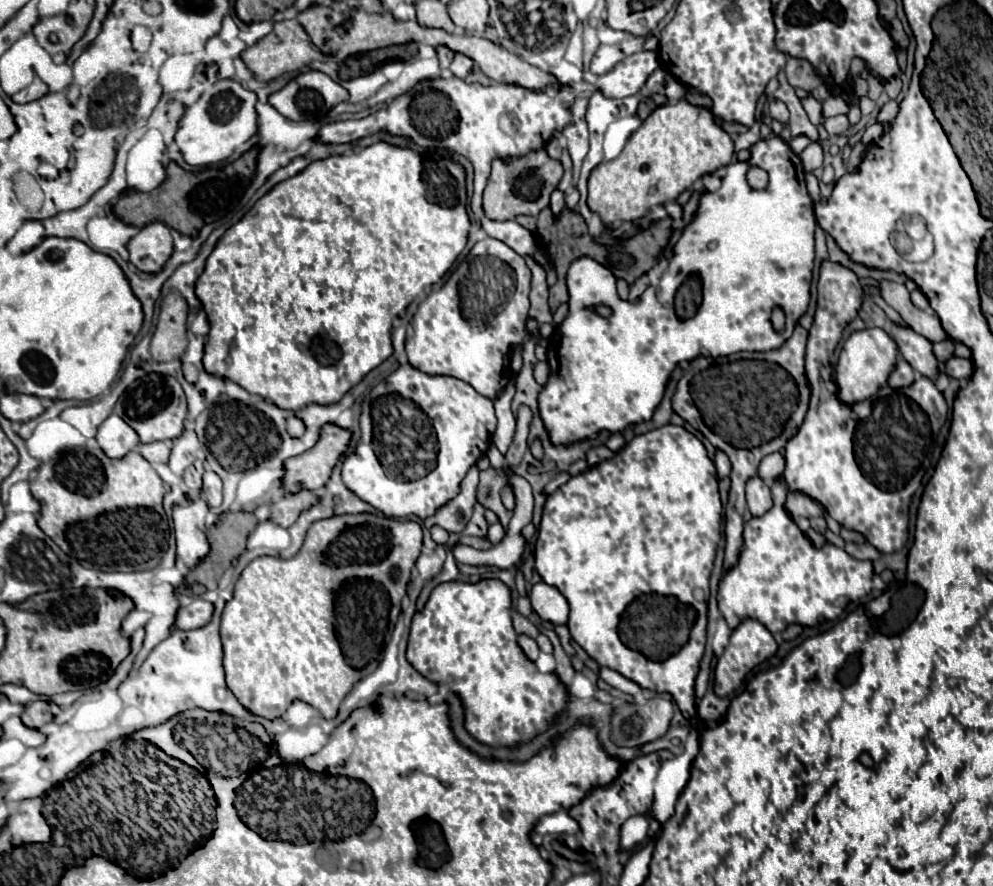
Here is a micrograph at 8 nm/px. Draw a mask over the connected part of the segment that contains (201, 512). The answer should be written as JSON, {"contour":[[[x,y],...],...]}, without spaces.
{"contour":[[[201,497],[189,501],[187,505],[173,505],[177,553],[189,569],[195,567],[209,553],[209,543],[205,537],[207,511],[209,507]]]}

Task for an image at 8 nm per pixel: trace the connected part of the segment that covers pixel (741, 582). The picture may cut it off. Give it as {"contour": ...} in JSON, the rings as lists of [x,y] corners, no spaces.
{"contour":[[[775,479],[771,491],[773,491],[773,507],[765,515],[753,517],[751,521],[745,523],[745,531],[743,531],[745,547],[739,555],[739,561],[733,569],[729,569],[721,577],[719,583],[717,601],[729,629],[735,629],[743,619],[757,619],[771,633],[783,631],[791,623],[813,627],[821,621],[837,619],[849,601],[857,601],[871,591],[871,577],[873,577],[871,561],[857,561],[851,555],[847,555],[843,549],[829,543],[825,543],[821,549],[815,549],[783,507],[787,497],[785,481]]]}

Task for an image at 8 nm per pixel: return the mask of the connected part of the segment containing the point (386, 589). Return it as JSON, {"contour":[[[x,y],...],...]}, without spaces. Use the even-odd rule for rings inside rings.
{"contour":[[[361,513],[361,515],[337,515],[333,519],[321,519],[317,523],[311,525],[311,529],[307,531],[305,543],[301,547],[301,551],[291,557],[291,559],[281,559],[281,557],[259,557],[255,561],[251,561],[239,575],[237,583],[235,583],[235,593],[233,599],[225,603],[223,615],[221,615],[221,641],[223,641],[223,649],[225,649],[225,659],[223,659],[223,667],[225,667],[225,675],[227,675],[227,687],[235,693],[235,697],[255,715],[265,717],[265,719],[275,719],[281,717],[287,707],[295,701],[301,699],[309,705],[313,705],[323,717],[333,719],[337,715],[337,709],[341,705],[341,701],[345,699],[345,695],[351,691],[351,687],[365,675],[369,675],[373,669],[377,669],[379,661],[381,661],[381,653],[383,647],[389,639],[389,633],[393,633],[393,625],[399,617],[401,611],[401,599],[407,593],[407,581],[411,575],[411,567],[415,565],[419,553],[421,553],[421,525],[415,521],[395,521],[395,519],[387,519],[383,515],[371,515],[371,513]],[[373,531],[381,531],[381,535],[385,535],[385,539],[389,539],[389,555],[385,555],[385,559],[381,559],[381,563],[329,563],[329,547],[333,547],[333,539],[341,539],[341,551],[357,551],[357,539],[373,539]],[[337,591],[349,591],[349,621],[345,623],[345,619],[337,619],[335,617],[335,595]]]}

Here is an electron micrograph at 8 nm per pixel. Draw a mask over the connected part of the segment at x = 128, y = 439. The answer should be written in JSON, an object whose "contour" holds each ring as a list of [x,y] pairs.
{"contour":[[[115,413],[101,423],[95,439],[111,459],[121,459],[139,445],[139,435]]]}

